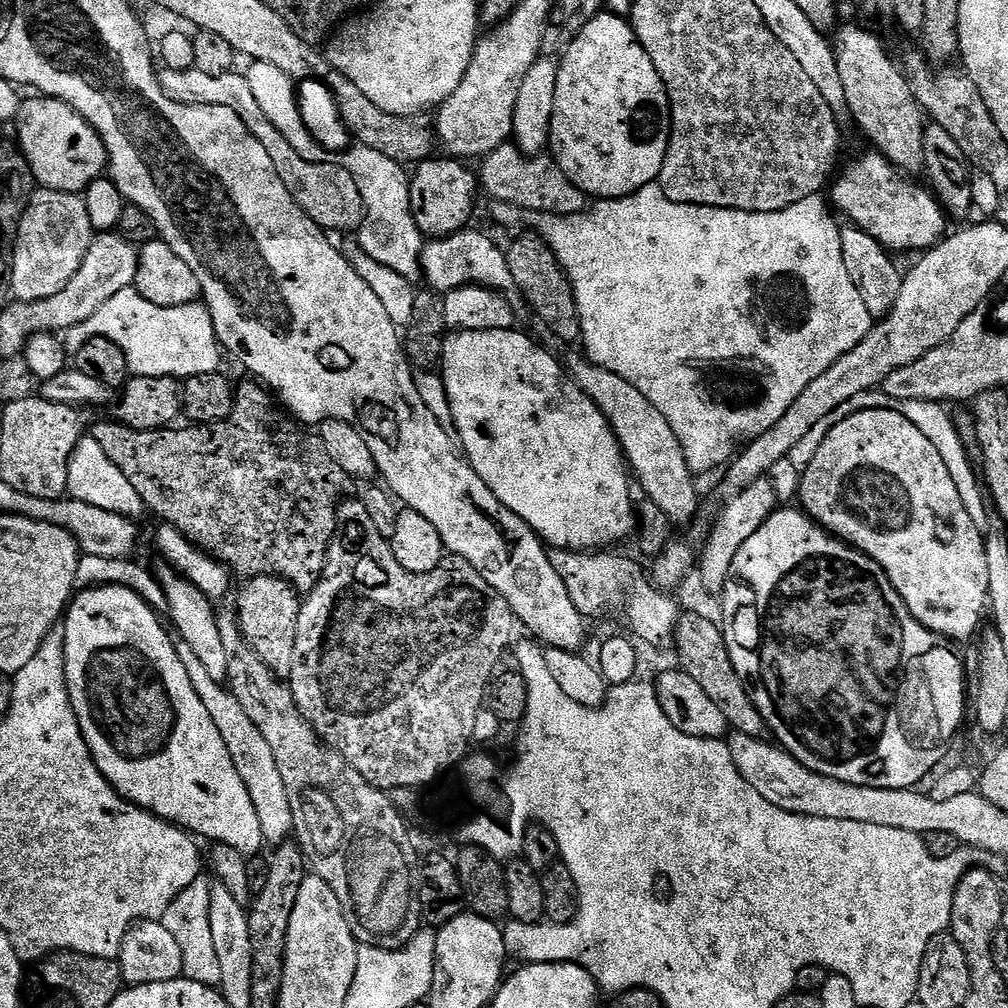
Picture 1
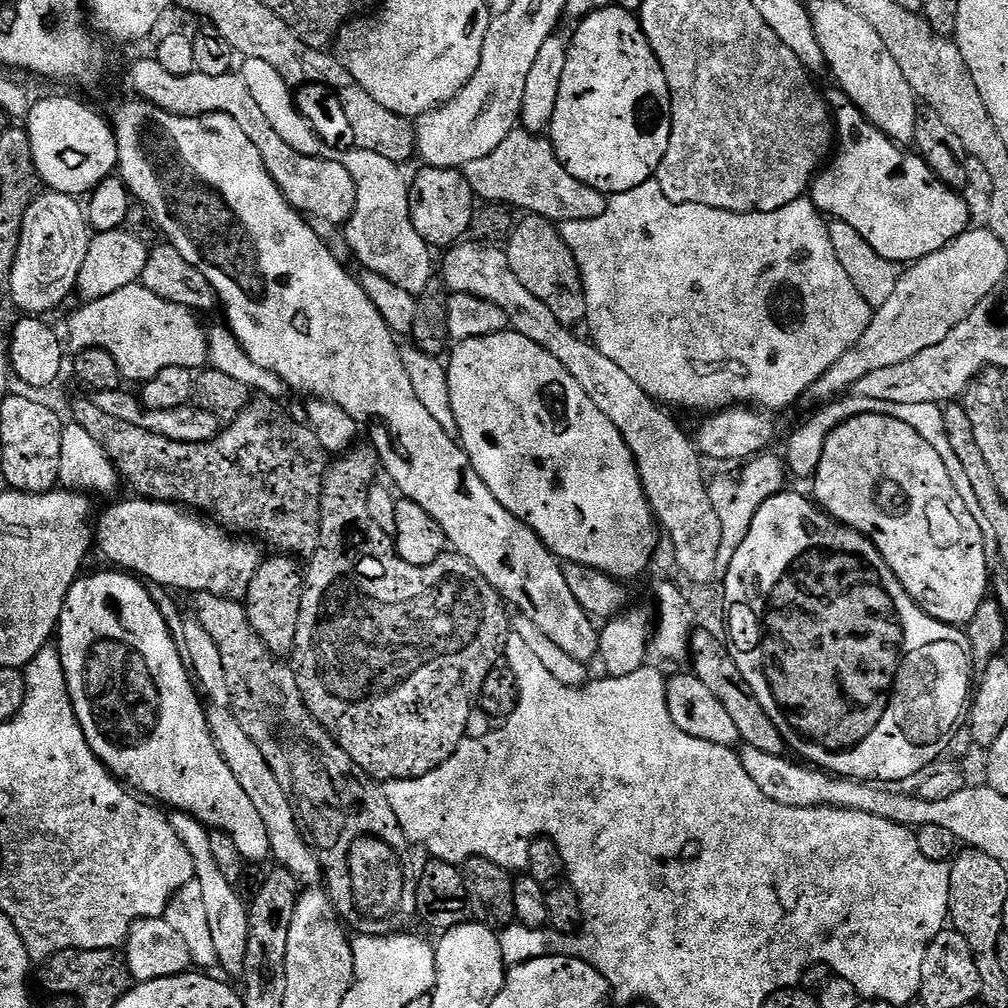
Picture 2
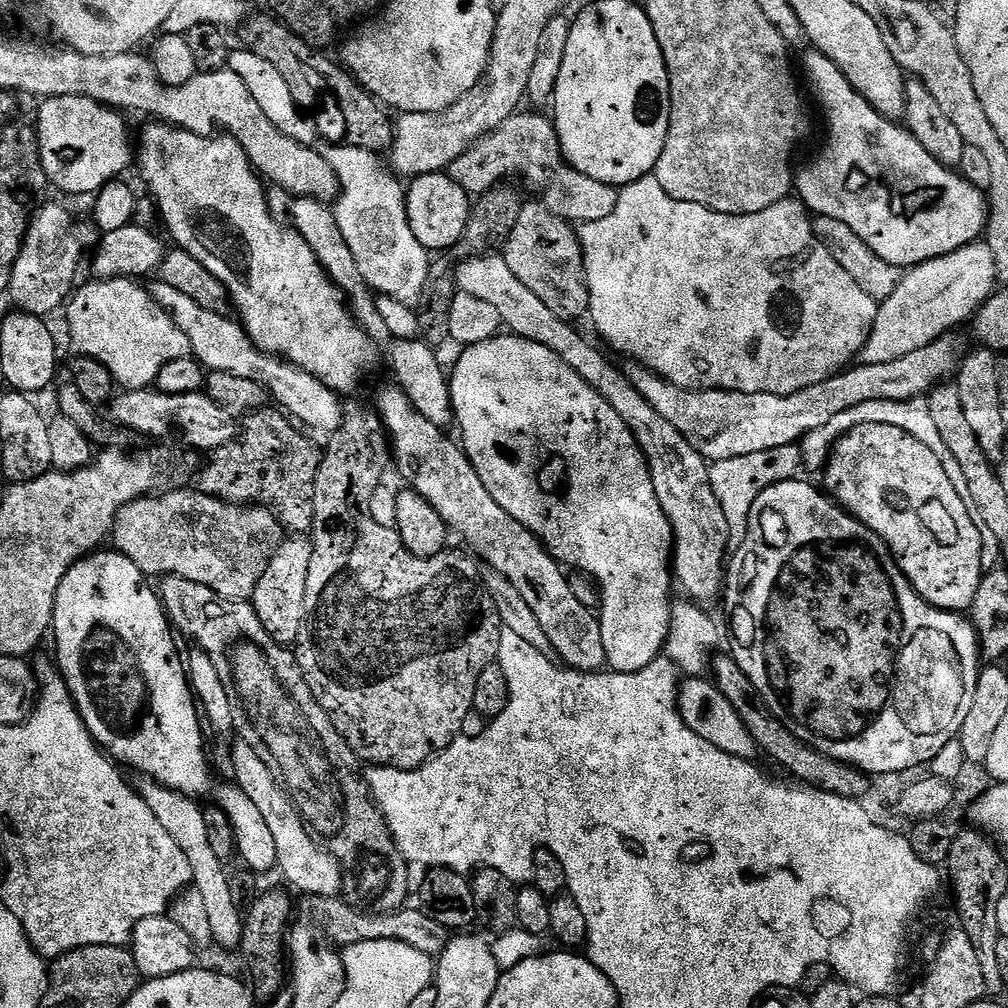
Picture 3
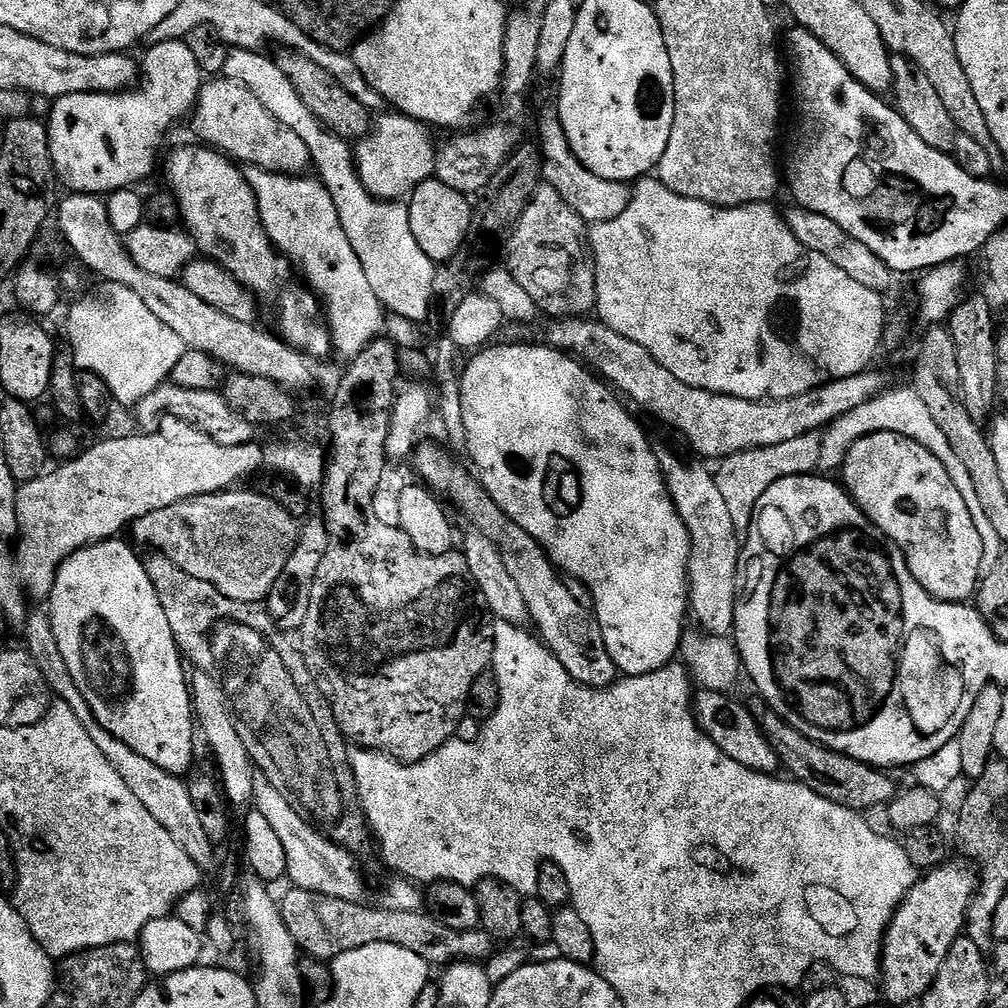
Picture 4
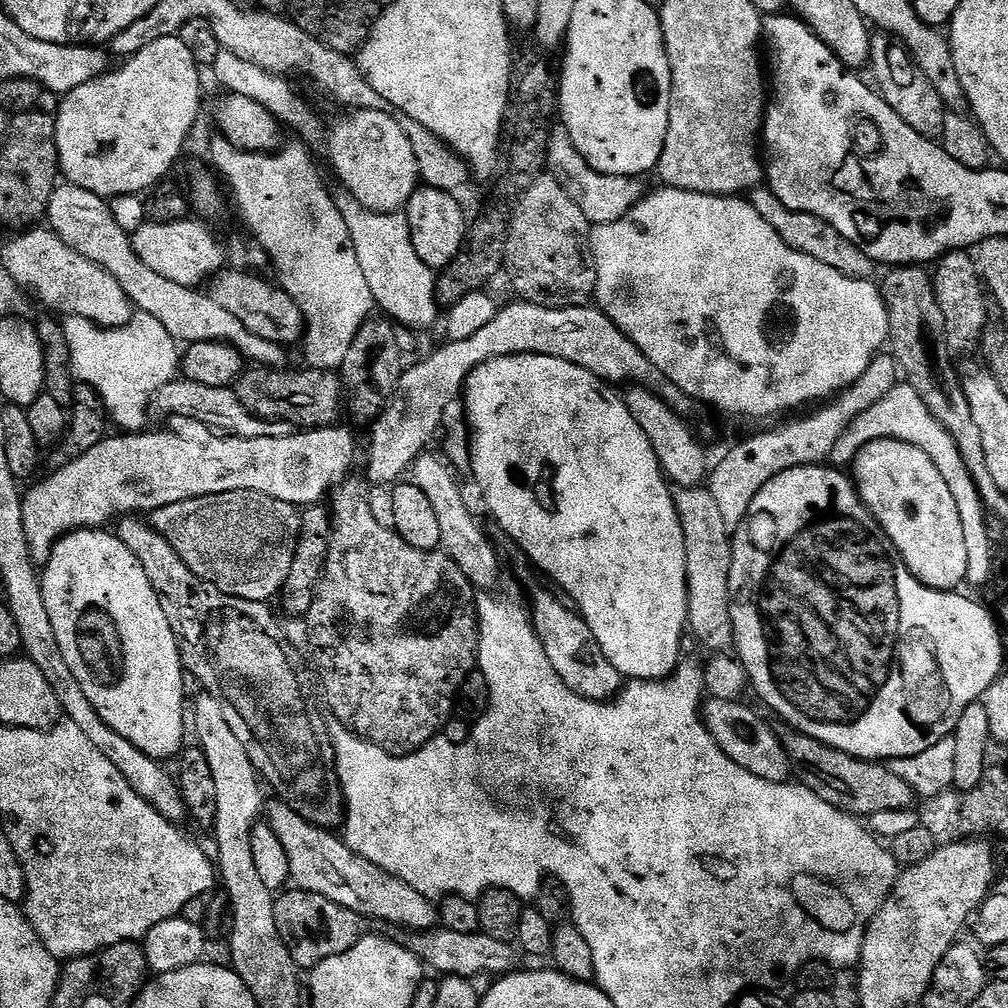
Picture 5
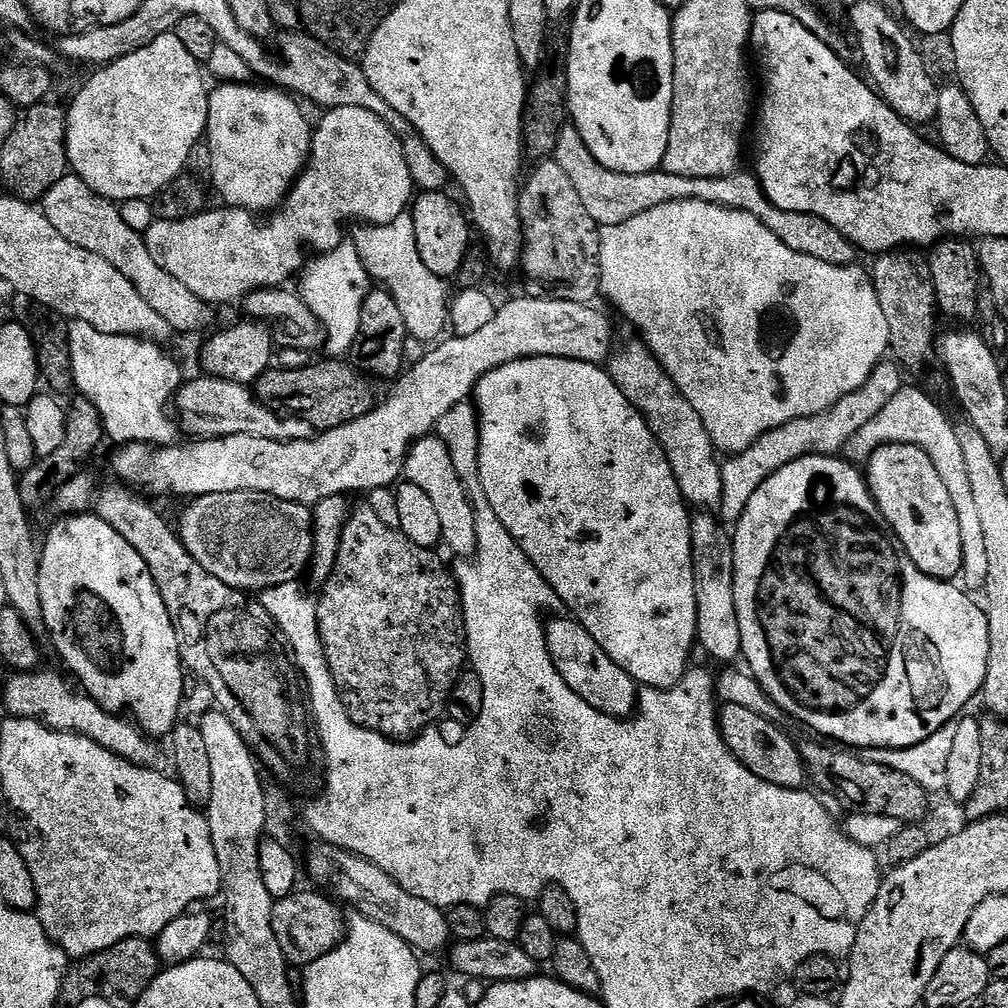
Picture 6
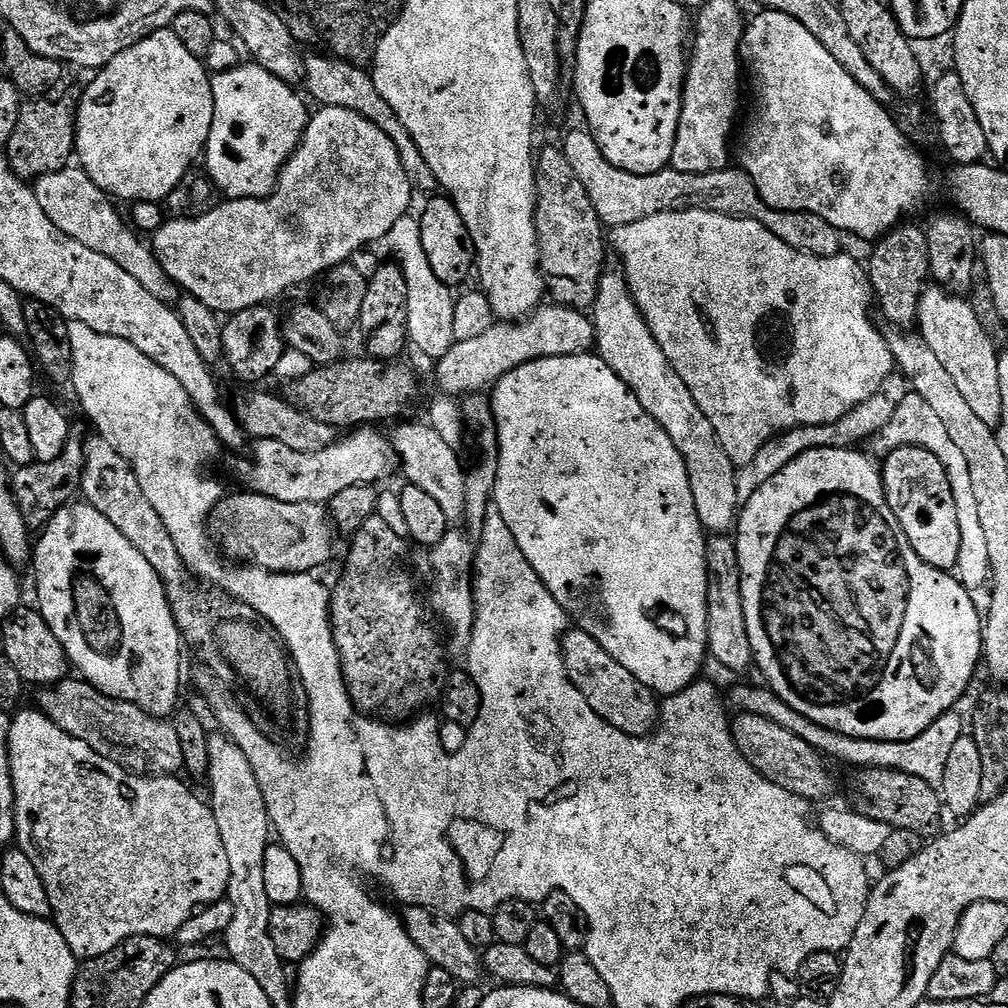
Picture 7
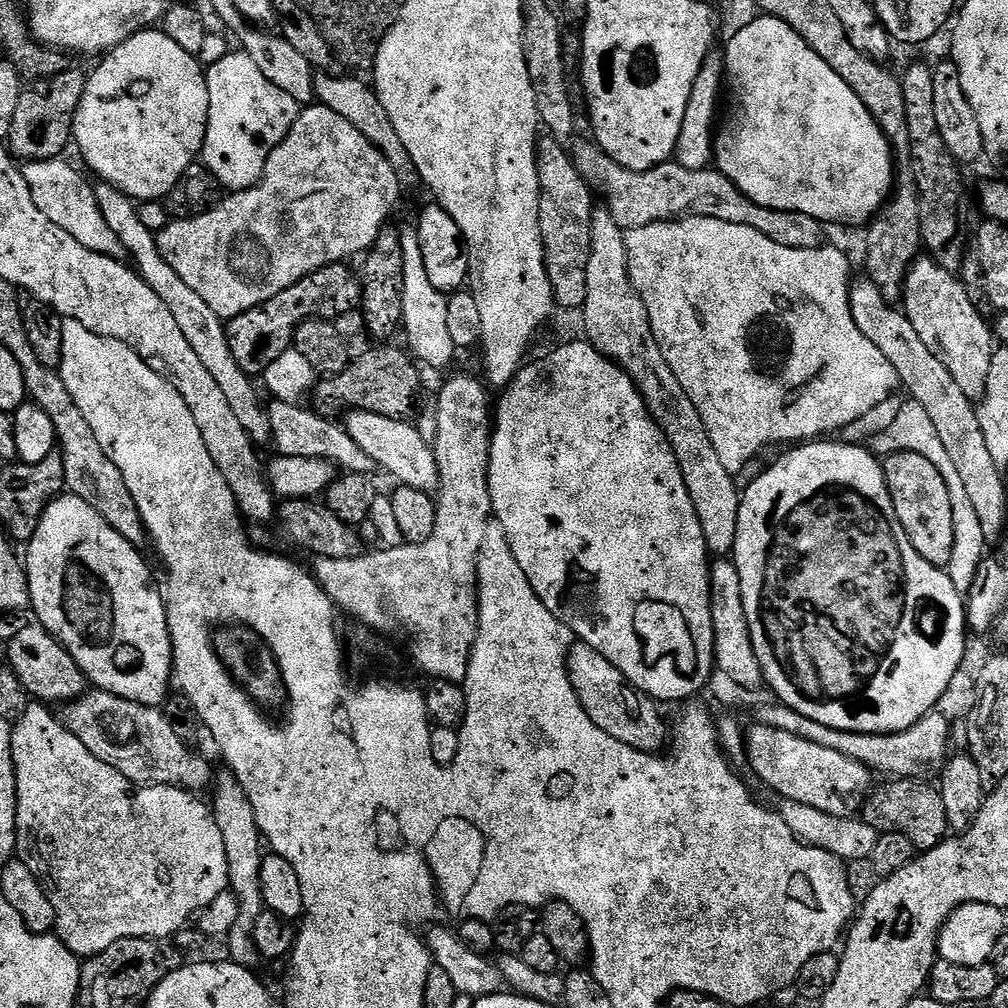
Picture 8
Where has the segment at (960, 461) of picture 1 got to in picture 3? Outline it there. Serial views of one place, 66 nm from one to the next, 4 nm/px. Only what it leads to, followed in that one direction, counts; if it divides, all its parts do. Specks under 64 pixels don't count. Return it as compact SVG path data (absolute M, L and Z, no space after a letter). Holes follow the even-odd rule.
M923 399L899 400L898 402L890 400L866 402L862 406L850 406L850 410L842 410L842 414L834 414L834 418L830 418L830 422L825 422L823 426L818 426L818 430L810 430L810 434L806 434L803 440L800 441L799 447L803 460L803 471L805 473L807 471L816 472L816 474L823 473L835 444L843 436L846 436L850 430L854 430L859 424L866 423L898 426L898 430L906 430L906 434L918 438L918 442L922 442L922 446L930 446L930 450L934 450L934 454L938 454L938 462L942 462L942 470L946 470L946 474L950 477L950 486L954 486L954 490L958 490L958 498L962 498L962 502L966 502L966 511L970 514L970 518L974 518L974 526L978 526L978 535L982 537L982 566L986 570L997 567L1002 560L998 538L994 538L993 532L988 529L985 520L980 517L977 507L974 506L974 501L960 463L950 455L950 449L946 447L946 442L942 442L927 403Z

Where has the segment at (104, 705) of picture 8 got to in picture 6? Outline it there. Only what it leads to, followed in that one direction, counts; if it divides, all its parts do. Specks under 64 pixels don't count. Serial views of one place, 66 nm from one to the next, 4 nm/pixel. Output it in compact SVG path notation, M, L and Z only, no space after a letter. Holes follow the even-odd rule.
M44 671L18 672L9 675L7 684L3 685L2 688L2 692L4 692L4 708L8 711L7 715L9 717L17 720L36 720L39 724L44 724L55 732L79 732L80 735L98 742L98 746L102 746L107 752L121 756L123 760L129 760L131 764L141 766L155 765L157 741L153 737L149 736L147 732L142 731L131 719L114 712L106 711L91 696L77 690L75 687L72 689L58 673Z

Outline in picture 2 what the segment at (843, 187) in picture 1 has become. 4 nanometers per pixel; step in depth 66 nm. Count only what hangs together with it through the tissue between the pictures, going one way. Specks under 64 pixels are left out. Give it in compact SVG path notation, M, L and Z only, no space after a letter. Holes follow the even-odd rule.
M833 92L830 104L834 109L834 132L838 137L838 147L834 152L836 164L829 163L813 180L810 189L810 199L821 213L833 221L854 226L882 258L897 266L908 266L926 258L957 240L963 232L969 231L968 204L960 197L961 193L942 183L919 154L907 156L904 153L907 151L882 134L878 126L874 126L848 102L843 92Z

